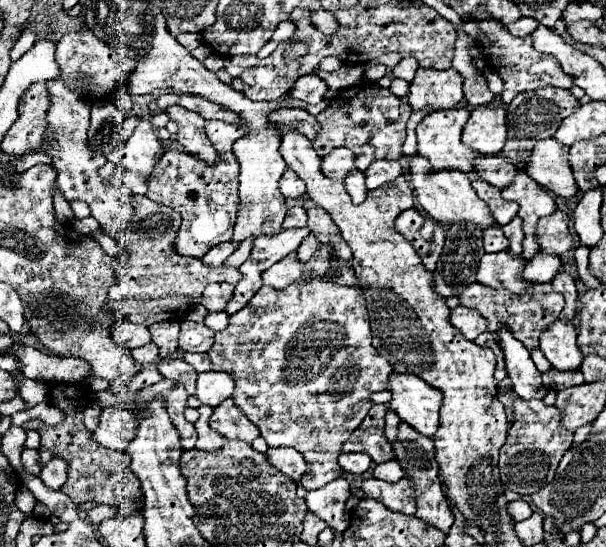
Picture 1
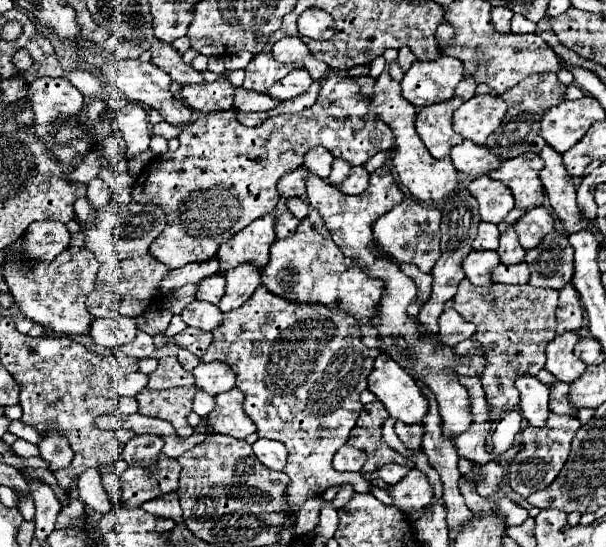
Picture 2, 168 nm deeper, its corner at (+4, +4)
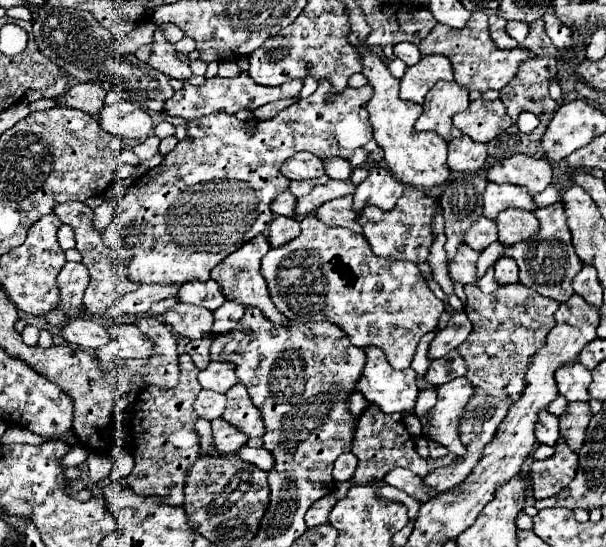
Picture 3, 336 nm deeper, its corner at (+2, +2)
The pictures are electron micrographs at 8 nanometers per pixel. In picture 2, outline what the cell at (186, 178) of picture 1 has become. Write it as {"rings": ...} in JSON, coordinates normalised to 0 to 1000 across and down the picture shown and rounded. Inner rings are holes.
{"rings":[[[540,132],[530,146],[530,168],[523,186],[493,208],[460,208],[441,216],[434,227],[408,234],[388,219],[388,205],[358,205],[345,212],[332,212],[312,230],[305,230],[295,245],[295,271],[289,278],[276,278],[256,293],[249,293],[223,329],[219,366],[233,373],[262,373],[276,391],[276,413],[262,435],[246,450],[249,468],[276,483],[279,490],[299,490],[312,479],[335,479],[358,464],[361,450],[375,442],[388,424],[404,417],[421,399],[447,388],[457,369],[457,329],[477,314],[493,307],[497,289],[520,267],[536,267],[550,285],[573,293],[579,303],[602,300],[612,285],[629,274],[649,271],[649,238],[642,227],[629,223],[609,194],[619,172],[619,143],[589,139],[589,143],[559,143]]]}

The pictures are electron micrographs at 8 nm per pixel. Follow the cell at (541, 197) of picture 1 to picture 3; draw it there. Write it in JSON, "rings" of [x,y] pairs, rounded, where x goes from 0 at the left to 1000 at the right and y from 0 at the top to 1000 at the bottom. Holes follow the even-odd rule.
{"rings":[[[850,282],[843,289],[817,296],[804,311],[804,329],[817,336],[860,336],[873,351],[896,351],[913,329],[913,303],[899,289],[876,289],[866,282]]]}

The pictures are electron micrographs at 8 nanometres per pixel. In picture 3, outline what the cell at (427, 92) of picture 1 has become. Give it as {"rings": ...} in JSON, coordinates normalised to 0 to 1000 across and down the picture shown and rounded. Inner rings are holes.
{"rings":[[[698,102],[685,121],[668,128],[668,139],[662,143],[658,176],[665,183],[698,190],[701,172],[724,146],[748,146],[744,113],[734,102]]]}

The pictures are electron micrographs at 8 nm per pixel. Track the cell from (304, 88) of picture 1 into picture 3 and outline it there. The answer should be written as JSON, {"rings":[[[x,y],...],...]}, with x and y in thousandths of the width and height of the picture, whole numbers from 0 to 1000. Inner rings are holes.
{"rings":[[[398,132],[394,139],[388,143],[365,143],[365,139],[355,139],[355,143],[342,143],[342,150],[335,157],[315,157],[315,154],[302,154],[299,165],[292,165],[272,190],[269,190],[269,208],[276,212],[295,212],[295,216],[305,216],[305,219],[322,219],[322,216],[332,216],[332,212],[342,212],[348,205],[371,205],[371,208],[391,208],[394,201],[421,201],[434,190],[444,190],[444,186],[454,186],[454,183],[464,183],[464,179],[483,179],[493,172],[500,157],[500,146],[480,146],[480,150],[470,150],[470,154],[460,154],[460,157],[427,157],[421,154],[408,132]]]}

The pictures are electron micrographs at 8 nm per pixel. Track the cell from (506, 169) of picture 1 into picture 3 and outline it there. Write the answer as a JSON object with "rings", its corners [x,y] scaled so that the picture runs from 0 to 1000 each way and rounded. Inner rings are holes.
{"rings":[[[771,249],[741,260],[738,303],[751,314],[790,314],[804,293],[804,267],[781,260]]]}

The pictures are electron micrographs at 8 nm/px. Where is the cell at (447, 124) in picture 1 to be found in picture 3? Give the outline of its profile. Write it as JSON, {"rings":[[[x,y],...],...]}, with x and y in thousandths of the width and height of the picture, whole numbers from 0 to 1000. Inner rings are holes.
{"rings":[[[721,150],[718,161],[711,161],[698,186],[698,208],[691,212],[685,238],[701,241],[715,238],[724,249],[731,249],[738,260],[751,249],[761,249],[757,238],[751,238],[744,216],[767,201],[774,194],[774,165],[751,150]]]}

